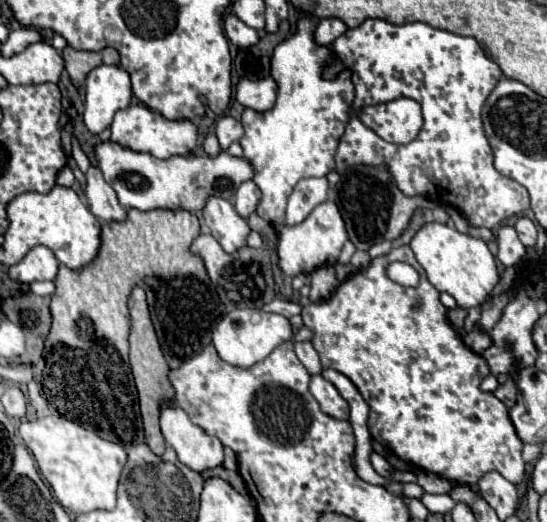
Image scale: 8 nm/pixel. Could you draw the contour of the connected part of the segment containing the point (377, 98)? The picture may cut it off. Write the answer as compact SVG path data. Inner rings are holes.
M365 19L359 27L347 29L339 39L331 43L329 49L335 55L335 61L323 69L323 77L335 79L341 71L347 69L351 71L351 81L355 85L355 99L351 105L353 115L349 117L345 133L339 137L339 145L335 153L337 171L341 175L355 165L369 165L369 167L385 165L391 177L395 179L397 187L405 195L411 197L421 195L439 205L455 207L471 227L493 229L505 219L529 209L527 189L515 183L513 179L499 175L499 171L495 171L493 167L491 147L487 143L487 137L483 135L483 123L479 111L483 107L483 99L487 99L491 87L495 87L497 79L501 79L503 75L499 67L495 67L495 63L485 55L485 51L479 47L475 39L441 31L419 21L395 25L385 19ZM399 97L409 97L417 101L423 109L423 127L419 131L419 137L415 137L409 145L393 145L383 141L369 127L365 127L357 117L357 111L361 107L387 103Z

